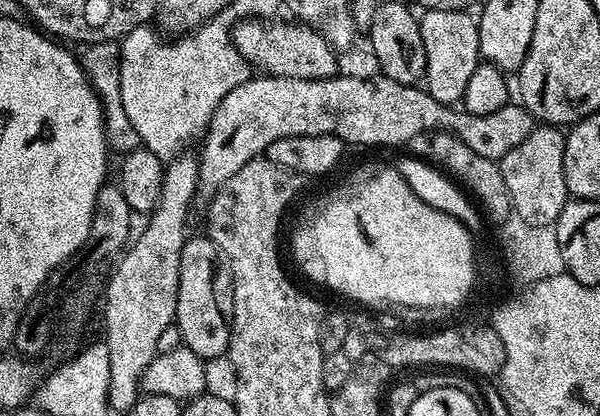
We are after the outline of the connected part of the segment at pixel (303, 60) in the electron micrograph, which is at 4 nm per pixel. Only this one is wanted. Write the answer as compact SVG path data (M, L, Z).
M245 19L232 30L232 43L249 65L257 63L266 75L281 75L295 79L330 79L337 74L337 52L312 26L299 21L278 23Z

